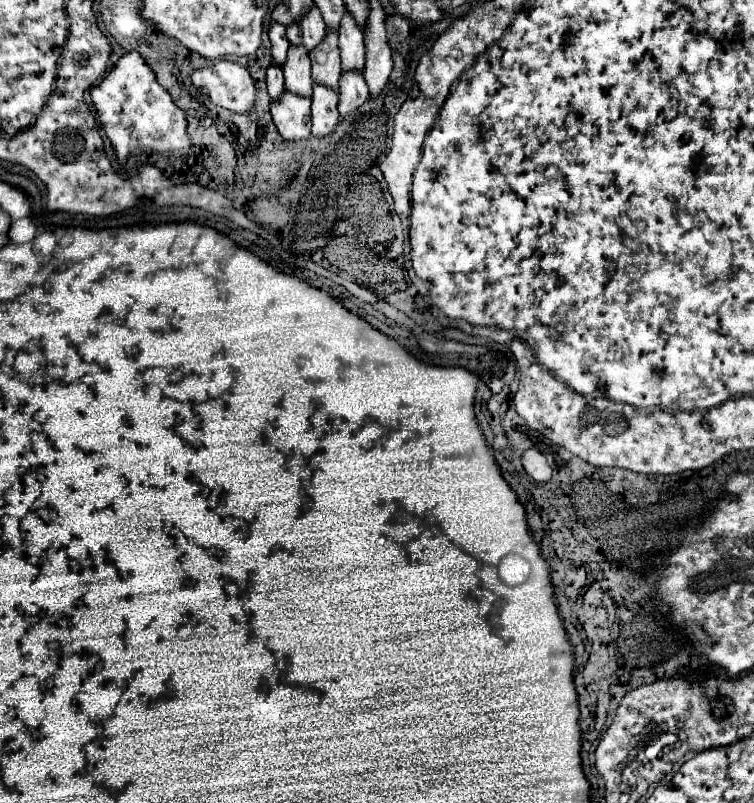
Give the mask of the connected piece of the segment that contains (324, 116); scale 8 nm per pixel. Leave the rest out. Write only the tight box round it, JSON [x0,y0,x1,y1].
[312,84,338,136]

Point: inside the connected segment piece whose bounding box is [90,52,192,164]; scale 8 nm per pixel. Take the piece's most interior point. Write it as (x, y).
(138, 114)

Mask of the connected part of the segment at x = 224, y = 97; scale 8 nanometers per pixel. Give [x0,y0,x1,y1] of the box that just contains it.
[192,60,256,112]

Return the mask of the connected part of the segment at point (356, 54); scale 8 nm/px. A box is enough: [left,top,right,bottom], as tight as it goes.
[340,12,364,70]

